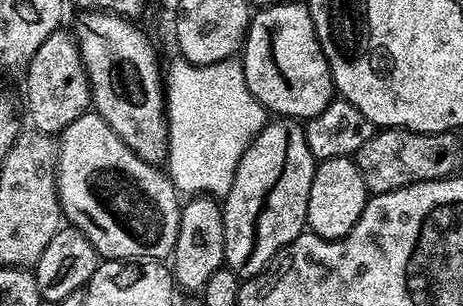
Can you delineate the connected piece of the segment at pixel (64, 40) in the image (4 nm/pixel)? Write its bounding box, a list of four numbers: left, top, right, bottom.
[24,30,92,134]

